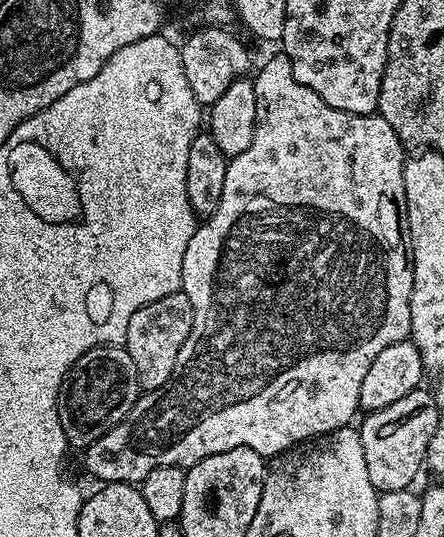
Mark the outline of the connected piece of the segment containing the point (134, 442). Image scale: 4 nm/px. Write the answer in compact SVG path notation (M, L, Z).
M276 51L257 73L258 69L253 77L257 95L253 143L249 143L241 155L228 160L221 203L217 203L217 211L213 211L213 215L196 228L193 239L189 239L189 247L185 247L181 292L189 295L193 303L193 327L189 331L189 339L185 339L177 355L177 372L162 389L144 392L117 427L101 435L97 443L87 446L87 469L99 483L142 483L145 475L159 465L190 467L201 463L201 459L209 459L209 455L233 451L233 447L249 447L264 459L270 459L296 448L300 443L332 433L342 425L351 425L355 413L360 412L361 383L373 359L377 359L378 353L389 347L389 343L406 341L411 336L409 303L413 291L413 271L407 240L403 142L383 117L334 109L321 99L321 95L317 95L317 91L309 91L305 83L297 83L293 63L289 63L287 54L282 51Z

